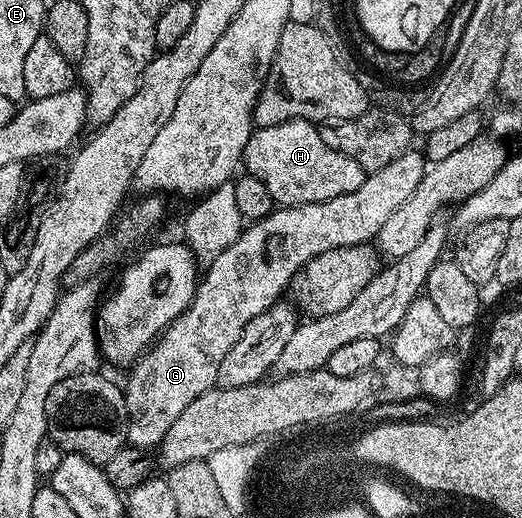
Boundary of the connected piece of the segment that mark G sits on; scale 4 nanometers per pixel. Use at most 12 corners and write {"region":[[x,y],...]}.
{"region":[[418,149],[333,200],[279,206],[210,259],[130,367],[127,440],[155,448],[245,324],[310,258],[378,239]]}

